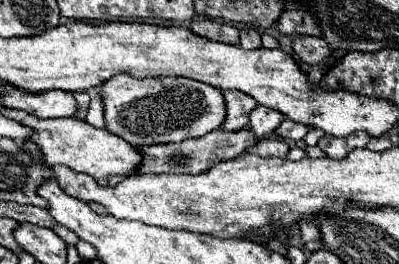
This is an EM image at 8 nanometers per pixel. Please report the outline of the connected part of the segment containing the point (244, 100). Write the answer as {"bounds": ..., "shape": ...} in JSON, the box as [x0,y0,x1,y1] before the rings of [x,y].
{"bounds":[223,90,257,130],"shape":[[[225,90],[223,92],[227,102],[227,118],[223,122],[223,130],[241,130],[249,124],[249,112],[257,106],[257,102],[237,90]]]}

